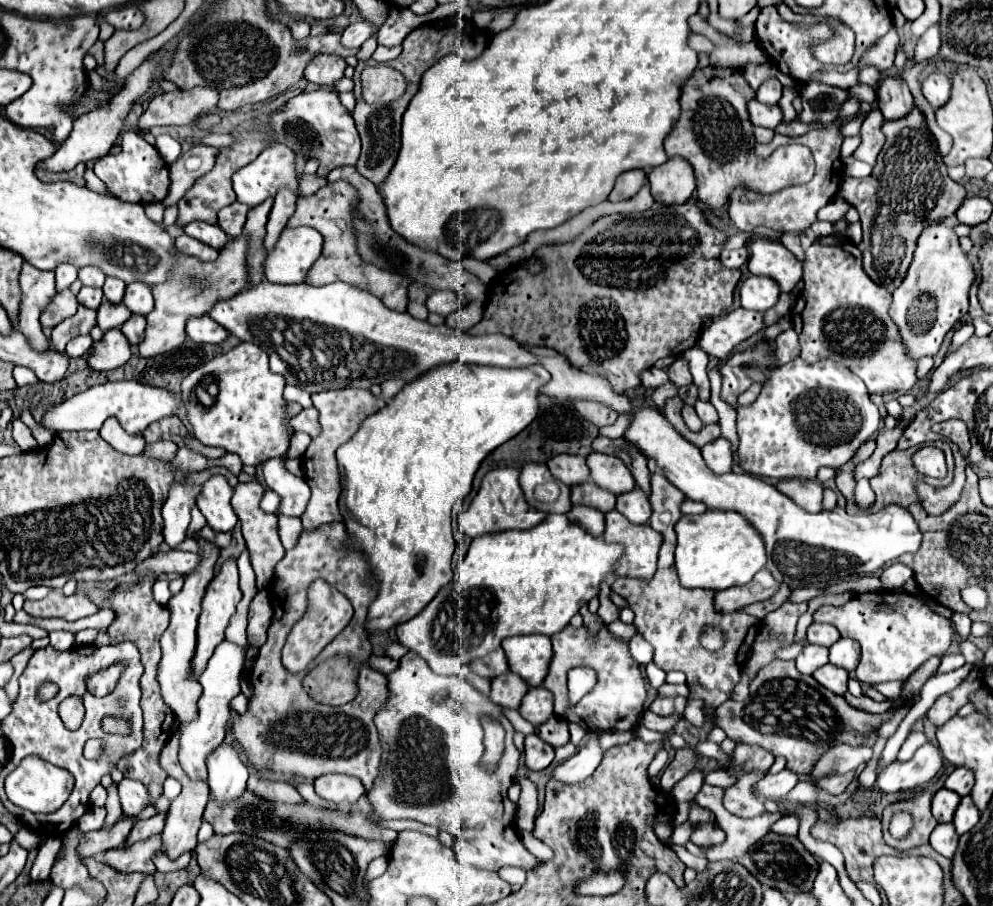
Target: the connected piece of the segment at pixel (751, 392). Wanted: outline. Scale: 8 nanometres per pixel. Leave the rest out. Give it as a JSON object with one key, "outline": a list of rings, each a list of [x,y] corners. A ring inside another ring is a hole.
{"outline":[[[759,383],[753,384],[747,391],[745,391],[743,394],[741,394],[738,397],[738,406],[745,406],[750,405],[752,402],[754,402],[758,395],[760,394],[760,391],[762,389],[762,385]]]}

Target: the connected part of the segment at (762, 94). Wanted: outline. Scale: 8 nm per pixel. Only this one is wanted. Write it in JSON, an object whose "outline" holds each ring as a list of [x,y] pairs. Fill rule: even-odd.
{"outline":[[[771,76],[771,78],[767,78],[767,80],[759,86],[755,98],[761,100],[761,102],[765,102],[765,104],[777,104],[779,98],[781,98],[781,90],[783,90],[781,82],[779,82],[775,76]]]}

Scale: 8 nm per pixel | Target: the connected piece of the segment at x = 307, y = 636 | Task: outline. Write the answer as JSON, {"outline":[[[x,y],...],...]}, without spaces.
{"outline":[[[315,580],[309,588],[309,608],[303,614],[303,618],[291,628],[287,642],[283,646],[283,666],[297,674],[305,672],[309,664],[319,656],[319,652],[341,632],[353,616],[353,608],[349,600],[345,600],[343,594],[339,594],[333,586],[329,586],[325,580]]]}

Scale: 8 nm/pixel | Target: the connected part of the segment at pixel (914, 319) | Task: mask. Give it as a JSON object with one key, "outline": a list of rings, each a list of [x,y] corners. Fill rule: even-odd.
{"outline":[[[941,222],[927,226],[917,240],[913,262],[901,286],[893,292],[889,308],[889,316],[899,326],[911,358],[919,360],[937,354],[945,334],[967,314],[971,282],[975,282],[975,270],[961,250],[959,236]]]}

